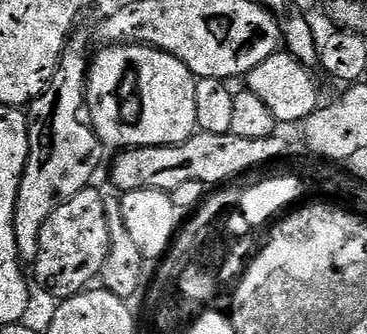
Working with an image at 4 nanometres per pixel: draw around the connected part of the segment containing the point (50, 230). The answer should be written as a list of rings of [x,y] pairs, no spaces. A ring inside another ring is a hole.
[[[95,189],[82,190],[73,196],[73,200],[65,200],[65,204],[45,220],[45,228],[41,228],[33,269],[40,288],[48,290],[55,300],[72,298],[88,289],[98,279],[105,256],[109,256],[109,224],[103,203],[105,194]]]

